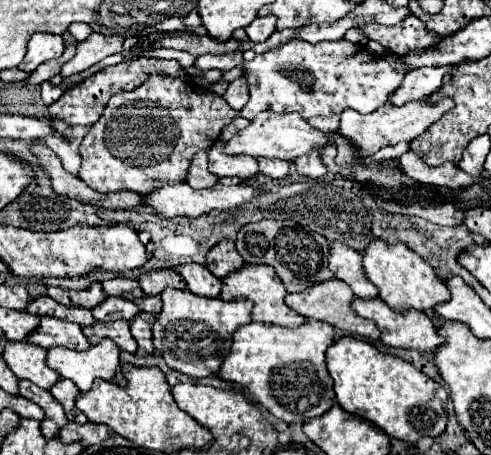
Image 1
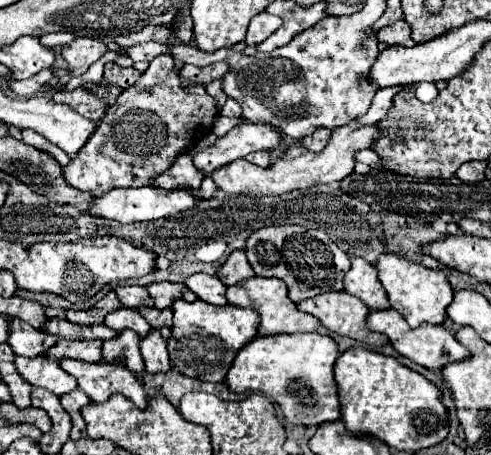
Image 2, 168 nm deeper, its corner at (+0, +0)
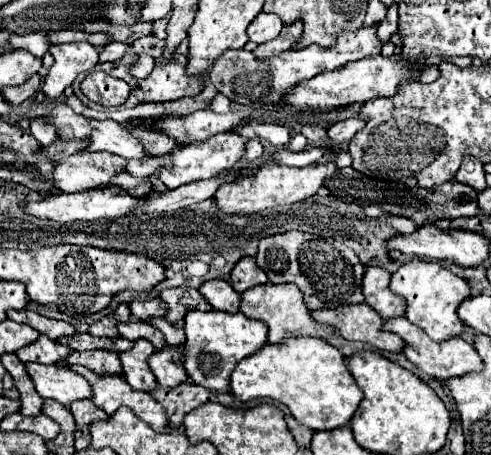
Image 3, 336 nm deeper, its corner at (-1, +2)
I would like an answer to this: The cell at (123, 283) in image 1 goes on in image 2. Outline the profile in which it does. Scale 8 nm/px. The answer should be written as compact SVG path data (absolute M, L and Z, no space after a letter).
M125 286L125 288L117 288L115 290L119 300L121 300L121 306L125 308L139 308L139 306L153 306L153 300L149 298L149 292L147 288L143 286Z

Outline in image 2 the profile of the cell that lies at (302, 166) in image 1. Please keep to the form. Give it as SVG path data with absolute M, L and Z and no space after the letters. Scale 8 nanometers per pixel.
M315 130L311 136L303 138L303 146L309 150L323 150L327 146L327 140L331 138L331 130Z

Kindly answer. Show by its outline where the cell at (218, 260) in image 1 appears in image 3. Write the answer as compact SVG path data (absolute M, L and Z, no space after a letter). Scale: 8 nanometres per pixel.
M252 256L240 258L236 266L230 272L230 284L236 292L244 292L256 284L266 284L266 274L256 266L256 260Z

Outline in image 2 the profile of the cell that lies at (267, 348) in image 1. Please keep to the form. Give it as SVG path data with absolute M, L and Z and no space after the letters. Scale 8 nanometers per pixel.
M277 334L251 340L239 350L231 370L227 372L227 386L233 392L261 392L281 406L289 424L319 426L341 418L341 402L333 366L339 356L337 342L323 334Z

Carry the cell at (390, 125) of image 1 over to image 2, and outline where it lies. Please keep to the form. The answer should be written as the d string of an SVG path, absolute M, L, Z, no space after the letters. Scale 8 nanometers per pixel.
M351 120L345 126L333 130L331 142L321 152L309 152L301 142L295 142L269 168L259 168L247 160L235 160L233 164L227 164L219 168L217 172L213 172L211 178L219 190L227 194L243 194L243 196L251 196L251 194L253 196L283 196L293 190L311 188L315 184L331 184L331 182L347 178L353 172L353 166L355 166L353 154L359 148L369 148L371 142L377 138L377 134L379 134L377 124L361 126L355 120Z

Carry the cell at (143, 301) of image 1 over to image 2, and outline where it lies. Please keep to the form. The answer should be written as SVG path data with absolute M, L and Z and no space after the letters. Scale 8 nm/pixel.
M137 308L139 314L153 326L153 328L171 328L173 324L173 312L169 308L165 310L157 310L157 308Z

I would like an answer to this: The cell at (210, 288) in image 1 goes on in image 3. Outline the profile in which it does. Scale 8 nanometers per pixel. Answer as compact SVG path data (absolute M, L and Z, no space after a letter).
M220 278L206 280L206 282L202 282L202 286L198 288L198 292L216 310L238 312L238 308L240 308L240 294L236 290L232 290L230 282L226 282L226 280L220 280Z

